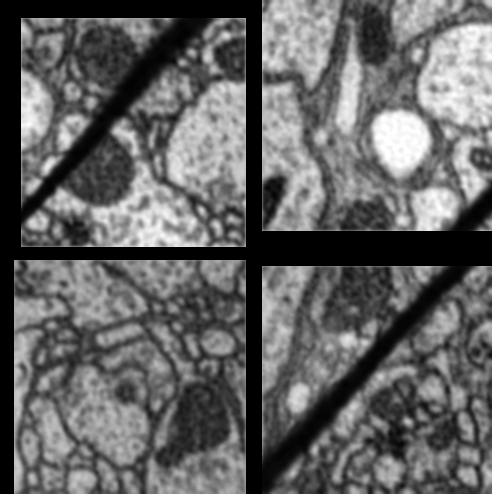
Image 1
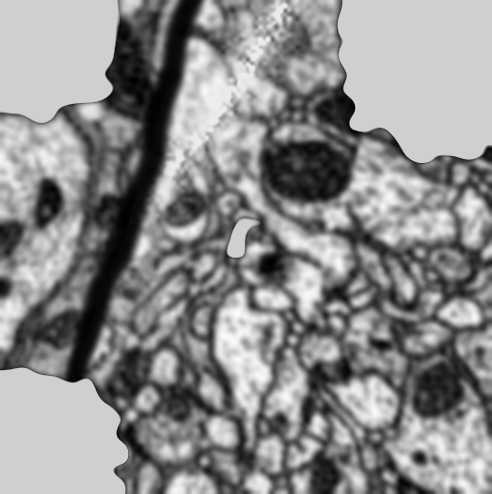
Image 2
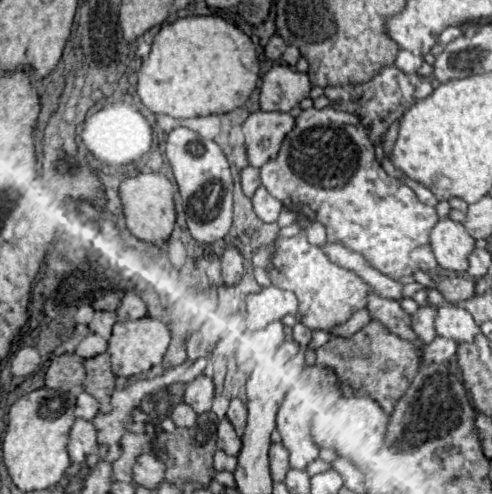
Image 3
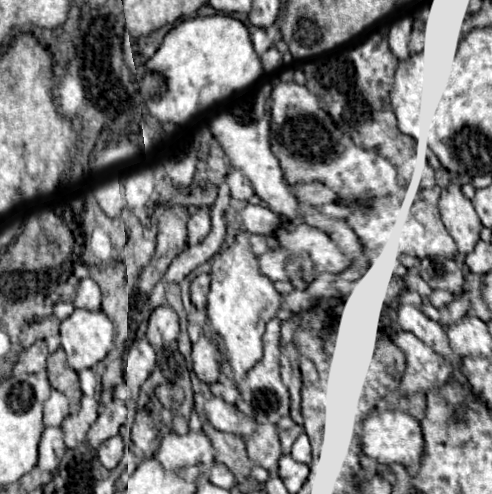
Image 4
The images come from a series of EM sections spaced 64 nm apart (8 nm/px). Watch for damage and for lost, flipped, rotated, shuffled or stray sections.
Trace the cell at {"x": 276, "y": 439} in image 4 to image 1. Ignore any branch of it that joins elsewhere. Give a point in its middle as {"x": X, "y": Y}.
{"x": 29, "y": 444}

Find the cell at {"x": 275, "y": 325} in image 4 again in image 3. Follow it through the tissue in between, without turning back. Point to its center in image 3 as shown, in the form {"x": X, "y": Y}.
{"x": 293, "y": 416}

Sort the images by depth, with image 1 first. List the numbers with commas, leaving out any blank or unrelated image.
1, 3, 2, 4

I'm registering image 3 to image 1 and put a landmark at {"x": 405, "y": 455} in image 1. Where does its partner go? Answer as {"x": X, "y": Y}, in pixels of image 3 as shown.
{"x": 165, "y": 458}

